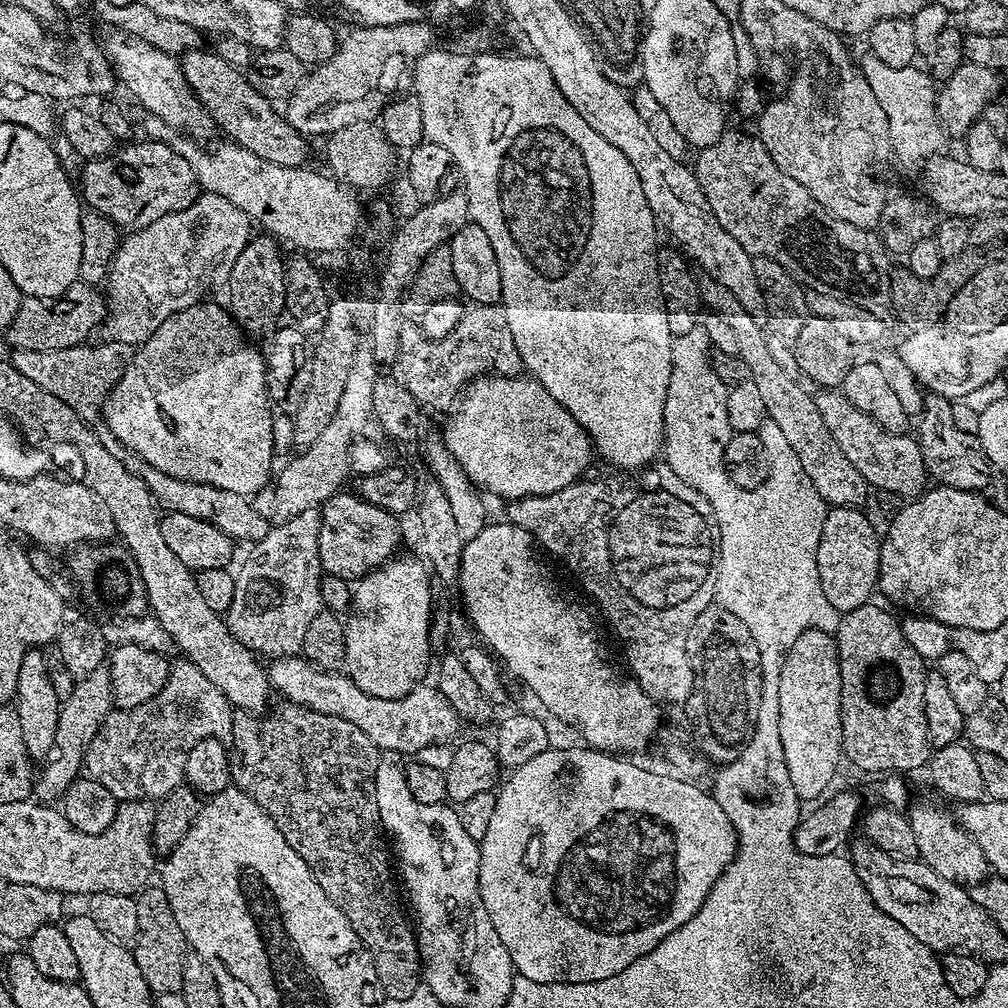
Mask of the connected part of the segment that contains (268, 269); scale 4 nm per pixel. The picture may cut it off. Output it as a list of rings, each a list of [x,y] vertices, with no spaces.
[[[253,235],[242,254],[238,254],[238,262],[234,262],[234,270],[230,270],[226,285],[226,304],[232,313],[232,319],[252,338],[267,337],[277,327],[276,319],[285,315],[288,303],[286,256],[280,253],[281,245],[271,235],[259,235]]]

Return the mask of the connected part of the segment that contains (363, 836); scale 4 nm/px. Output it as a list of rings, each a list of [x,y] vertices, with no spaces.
[[[284,702],[284,705],[277,712],[271,712],[269,711],[267,714],[253,714],[240,710],[232,717],[230,744],[233,744],[231,744],[231,747],[234,749],[234,755],[231,757],[230,763],[235,787],[243,790],[271,820],[276,822],[282,838],[286,838],[286,842],[290,842],[292,849],[316,873],[316,879],[320,881],[322,890],[326,890],[328,897],[344,911],[346,918],[350,922],[350,926],[354,926],[354,934],[358,934],[358,938],[366,946],[366,950],[374,962],[374,970],[378,970],[378,982],[382,986],[385,997],[390,1000],[410,998],[410,994],[414,994],[422,987],[420,942],[417,929],[414,927],[409,913],[407,911],[404,913],[396,905],[398,880],[394,875],[393,857],[392,860],[388,857],[387,848],[390,848],[390,844],[386,839],[384,823],[380,821],[380,811],[378,810],[378,802],[376,801],[376,775],[378,774],[378,766],[380,765],[380,757],[382,755],[381,749],[377,748],[374,742],[370,742],[370,738],[366,738],[366,734],[362,734],[362,730],[358,730],[358,726],[354,726],[354,722],[346,722],[342,718],[334,718],[330,714],[318,714],[318,710],[305,708],[302,704]]]

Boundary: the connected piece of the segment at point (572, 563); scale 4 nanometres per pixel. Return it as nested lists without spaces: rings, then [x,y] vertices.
[[[660,462],[655,466],[649,466],[631,478],[624,478],[628,480],[622,481],[621,484],[616,480],[592,481],[588,479],[581,479],[557,492],[547,492],[545,496],[528,496],[524,500],[511,501],[507,505],[507,523],[517,524],[518,527],[531,532],[538,541],[539,547],[543,551],[545,548],[550,555],[557,556],[578,579],[584,580],[586,587],[592,588],[596,584],[596,592],[600,595],[605,610],[609,612],[608,620],[612,623],[617,638],[624,643],[624,656],[628,659],[629,666],[632,667],[631,675],[640,683],[641,690],[657,702],[665,700],[668,704],[683,705],[690,698],[694,686],[694,670],[686,650],[686,638],[690,634],[690,626],[694,626],[694,618],[698,618],[698,614],[702,614],[702,610],[713,607],[716,600],[714,561],[718,556],[720,524],[716,521],[716,515],[710,502],[706,502],[706,498],[702,494],[698,494],[698,490],[694,490],[694,486],[686,486],[686,482],[682,482],[682,478],[678,478],[678,474],[674,474],[674,470],[670,470],[667,463]]]

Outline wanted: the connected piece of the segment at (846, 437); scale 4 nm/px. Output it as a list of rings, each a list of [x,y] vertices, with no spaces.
[[[820,390],[815,393],[818,414],[822,414],[822,422],[830,434],[834,434],[834,442],[842,449],[842,454],[850,458],[854,470],[866,478],[866,482],[876,490],[890,490],[901,498],[915,498],[925,491],[930,484],[928,467],[920,453],[919,439],[911,435],[894,436],[886,431],[874,418],[862,414],[847,400],[840,390]]]

